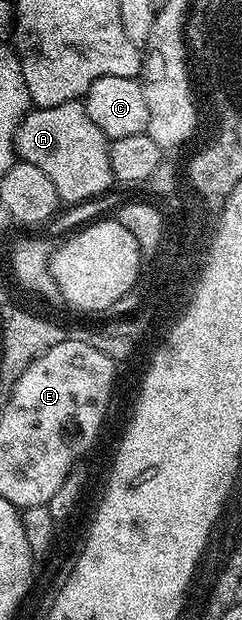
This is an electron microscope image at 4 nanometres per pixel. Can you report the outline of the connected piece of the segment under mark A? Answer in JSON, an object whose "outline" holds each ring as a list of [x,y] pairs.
{"outline":[[[83,100],[58,107],[29,108],[16,128],[16,157],[34,163],[58,187],[61,202],[88,201],[114,185],[110,167],[110,139],[84,113]]]}

